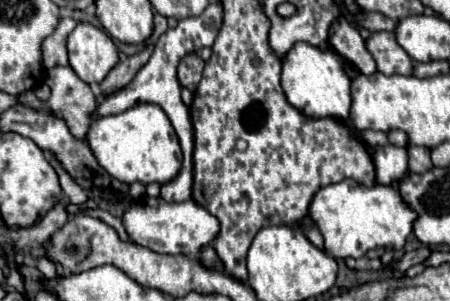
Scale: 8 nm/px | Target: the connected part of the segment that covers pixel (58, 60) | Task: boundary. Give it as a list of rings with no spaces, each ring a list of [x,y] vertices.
[[[62,18],[58,28],[44,40],[42,44],[42,60],[46,68],[68,66],[68,52],[66,52],[66,38],[76,28],[78,20],[74,18]]]

